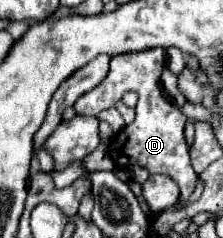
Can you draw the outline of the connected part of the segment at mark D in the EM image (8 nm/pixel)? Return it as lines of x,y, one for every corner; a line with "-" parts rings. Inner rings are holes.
156,47
156,49
146,49
138,53
122,53
114,55
110,61
110,71
106,79
94,87
92,91
84,93
76,103
76,113
85,116
97,116
102,110
114,107
128,91
138,93
138,105
136,105
136,121
132,125
126,125
123,134
119,132
110,146
110,157
116,163
116,167
122,167
122,157
128,165
138,165
144,167
148,173
166,173
180,185
180,201
172,209
182,209
186,201
190,199
198,175
194,173
190,165
190,155
188,155
188,145
184,139
184,123
186,117
184,113
172,105
160,89
160,73
162,65
166,61
166,51
-
120,143
124,143
121,147

